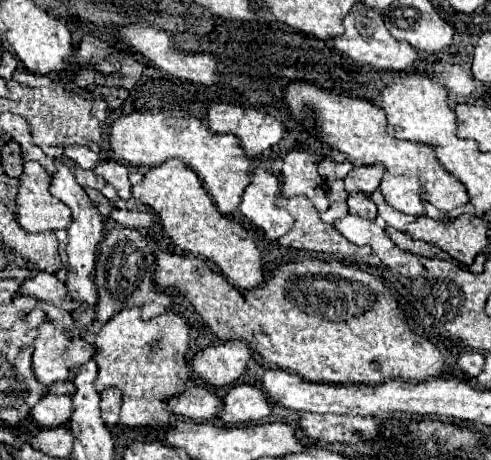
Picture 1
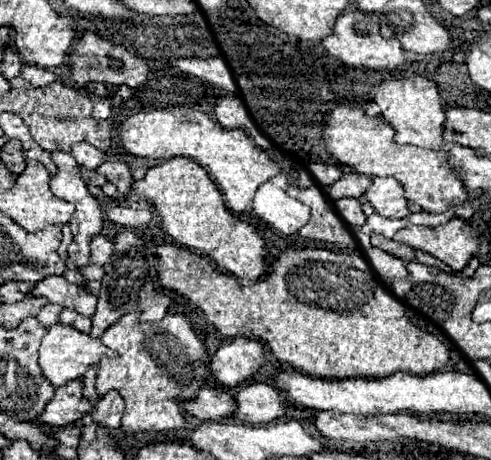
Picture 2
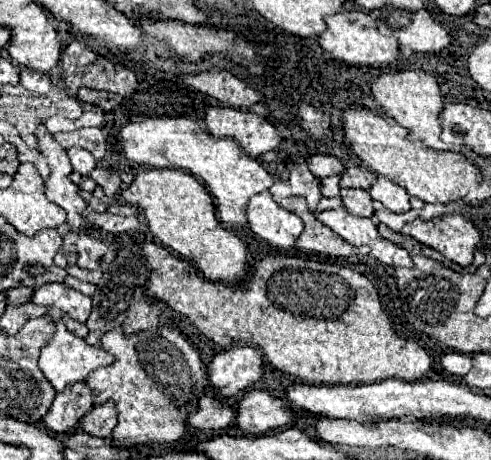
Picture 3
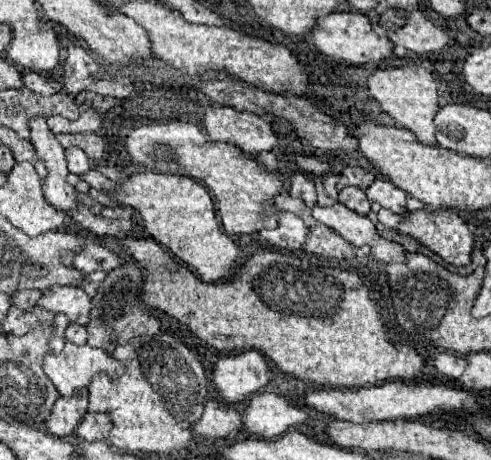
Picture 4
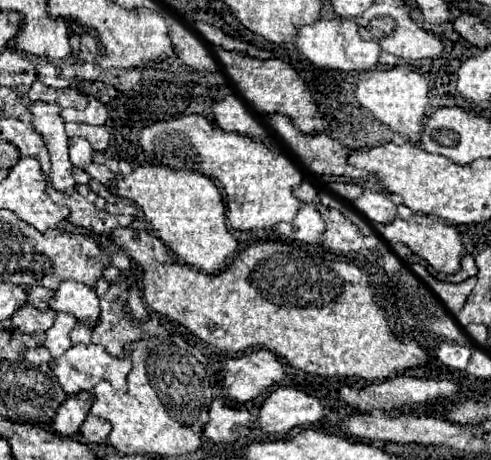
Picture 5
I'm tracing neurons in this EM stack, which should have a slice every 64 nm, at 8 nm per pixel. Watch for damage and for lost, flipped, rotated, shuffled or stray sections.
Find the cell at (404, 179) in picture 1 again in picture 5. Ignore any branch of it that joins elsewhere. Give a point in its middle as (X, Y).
(377, 205)

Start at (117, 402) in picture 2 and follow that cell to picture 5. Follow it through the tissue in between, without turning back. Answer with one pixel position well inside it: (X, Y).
(96, 430)

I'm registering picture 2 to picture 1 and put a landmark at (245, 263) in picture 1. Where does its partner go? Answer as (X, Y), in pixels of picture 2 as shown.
(255, 256)

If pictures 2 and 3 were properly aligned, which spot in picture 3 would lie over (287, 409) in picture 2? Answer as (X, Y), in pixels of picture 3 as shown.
(282, 413)

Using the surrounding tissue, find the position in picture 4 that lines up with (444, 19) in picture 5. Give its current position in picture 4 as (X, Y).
(449, 14)

